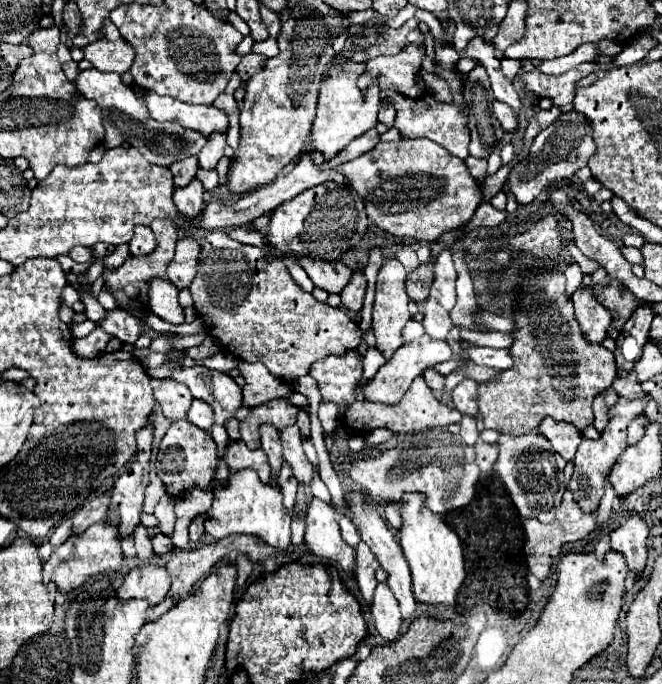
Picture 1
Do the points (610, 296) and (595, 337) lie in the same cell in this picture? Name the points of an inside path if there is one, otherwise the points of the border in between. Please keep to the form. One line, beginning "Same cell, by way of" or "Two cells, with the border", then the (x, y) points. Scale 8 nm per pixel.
Two cells, with the border (595, 285), (595, 296), (598, 298), (598, 301), (601, 301), (602, 305), (605, 305), (605, 308), (608, 308), (612, 313), (614, 313), (615, 317)

